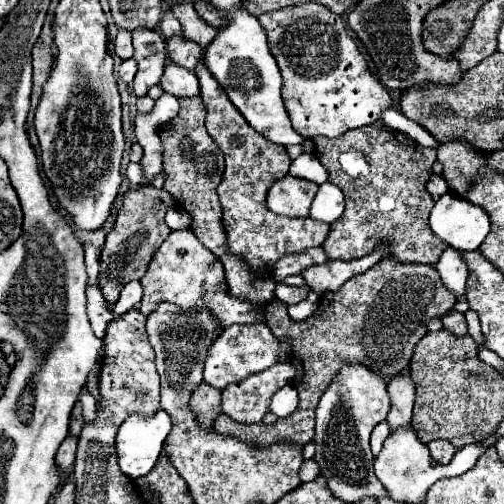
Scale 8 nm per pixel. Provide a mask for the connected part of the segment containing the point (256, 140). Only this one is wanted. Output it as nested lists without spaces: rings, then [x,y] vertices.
[[[201,57],[197,61],[195,75],[199,79],[201,99],[207,107],[207,131],[219,145],[219,149],[225,153],[227,163],[223,181],[217,189],[223,205],[223,225],[229,237],[227,247],[235,255],[243,257],[259,277],[271,277],[275,261],[279,261],[283,255],[301,253],[309,247],[321,245],[329,233],[329,225],[315,221],[311,217],[281,217],[267,209],[267,191],[275,183],[275,179],[287,175],[291,157],[287,155],[285,147],[265,141],[265,137],[261,137],[245,121],[245,117],[235,109],[229,97],[225,97],[225,91],[221,91],[217,79],[209,73],[209,69],[205,69],[205,65],[201,65]]]

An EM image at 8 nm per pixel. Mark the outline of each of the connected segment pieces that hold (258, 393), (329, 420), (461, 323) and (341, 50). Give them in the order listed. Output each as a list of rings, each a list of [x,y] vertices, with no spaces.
[[[277,363],[237,385],[229,385],[223,389],[221,409],[233,421],[239,423],[261,423],[265,413],[269,411],[269,401],[273,393],[295,377],[295,369],[291,363]]]
[[[343,365],[333,377],[331,385],[319,399],[317,425],[315,425],[315,461],[321,467],[321,475],[327,477],[333,495],[345,503],[355,503],[363,497],[385,497],[385,487],[373,473],[373,453],[369,447],[369,435],[373,427],[387,417],[391,409],[387,381],[379,373],[369,371],[365,365]]]
[[[449,311],[449,313],[443,317],[443,327],[449,329],[451,333],[455,333],[457,337],[467,335],[467,323],[465,323],[465,315],[463,315],[463,313]]]
[[[301,3],[287,9],[279,9],[273,13],[265,13],[257,17],[261,27],[267,33],[267,43],[277,59],[277,65],[283,75],[283,103],[291,117],[293,129],[301,133],[305,139],[313,139],[319,135],[325,137],[341,137],[351,129],[359,129],[363,125],[375,123],[385,109],[391,109],[391,93],[377,81],[377,77],[369,71],[365,57],[359,53],[357,43],[347,33],[345,21],[341,15],[329,11],[319,3]]]

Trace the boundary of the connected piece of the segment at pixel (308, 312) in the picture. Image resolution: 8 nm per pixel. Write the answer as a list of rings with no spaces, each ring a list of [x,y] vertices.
[[[311,291],[305,301],[301,301],[301,303],[297,303],[297,305],[293,305],[293,307],[287,309],[289,311],[289,317],[293,321],[305,321],[305,319],[309,319],[315,313],[317,303],[319,303],[319,295]]]

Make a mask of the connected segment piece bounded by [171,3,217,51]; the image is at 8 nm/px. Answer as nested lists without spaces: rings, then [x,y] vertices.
[[[179,3],[179,5],[173,5],[171,9],[177,19],[181,21],[181,27],[183,27],[183,37],[201,45],[201,49],[205,51],[207,45],[215,39],[217,35],[217,29],[213,25],[207,25],[205,21],[201,21],[201,17],[197,17],[197,11],[193,9],[191,3]]]

